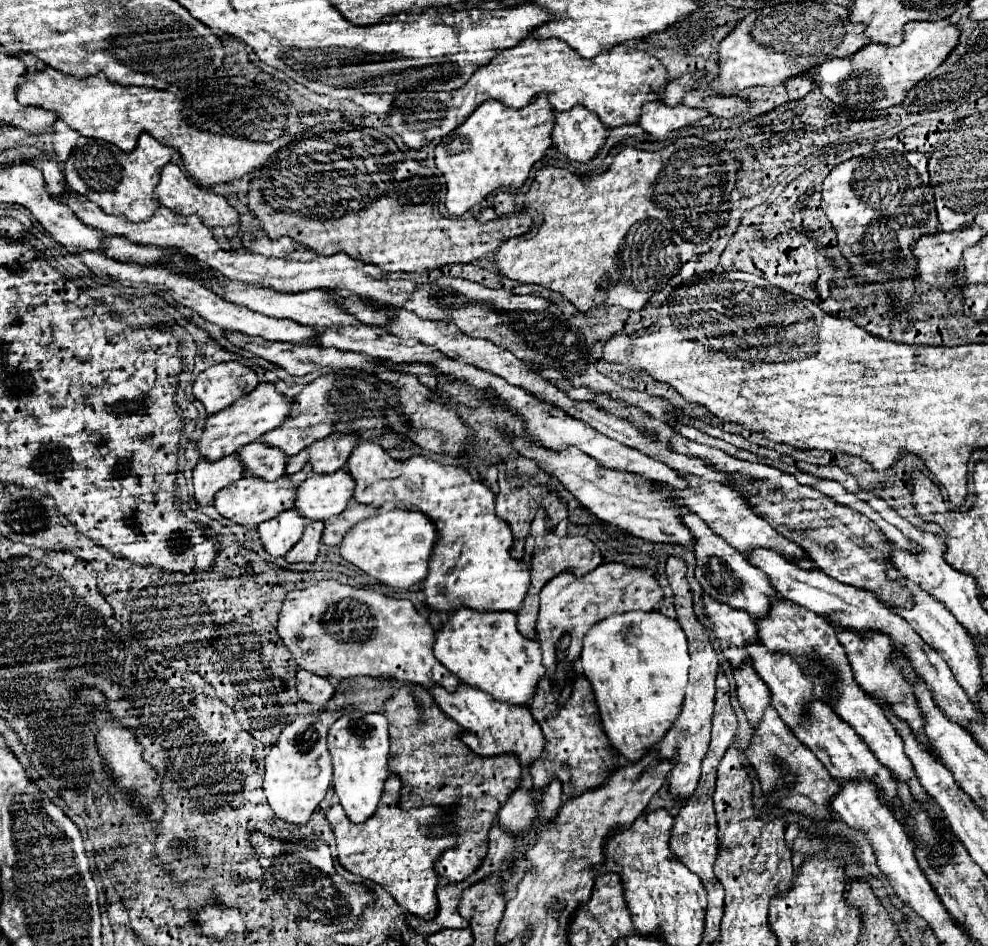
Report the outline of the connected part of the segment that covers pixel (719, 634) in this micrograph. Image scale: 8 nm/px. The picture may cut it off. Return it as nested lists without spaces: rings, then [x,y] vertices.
[[[704,594],[704,614],[712,620],[712,632],[720,642],[720,650],[732,666],[748,662],[746,642],[756,642],[758,632],[754,620],[744,612]]]

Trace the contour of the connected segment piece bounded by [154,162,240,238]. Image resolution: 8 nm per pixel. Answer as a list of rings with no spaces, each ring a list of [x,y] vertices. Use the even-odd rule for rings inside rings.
[[[166,164],[162,168],[162,174],[160,174],[160,184],[156,186],[154,190],[154,198],[160,202],[160,206],[166,206],[170,208],[174,214],[180,214],[180,216],[190,216],[190,214],[196,214],[200,216],[200,220],[206,224],[206,226],[222,226],[224,228],[224,234],[226,238],[234,238],[238,234],[238,228],[240,228],[240,222],[238,222],[238,212],[226,202],[226,198],[222,194],[214,194],[202,186],[198,186],[194,180],[186,178],[186,174],[176,166],[176,164]]]

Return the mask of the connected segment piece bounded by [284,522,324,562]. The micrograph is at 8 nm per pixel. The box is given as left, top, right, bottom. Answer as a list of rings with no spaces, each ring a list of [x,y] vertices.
[[[310,522],[304,528],[300,542],[284,556],[288,562],[314,562],[318,556],[318,546],[322,538],[324,522]]]

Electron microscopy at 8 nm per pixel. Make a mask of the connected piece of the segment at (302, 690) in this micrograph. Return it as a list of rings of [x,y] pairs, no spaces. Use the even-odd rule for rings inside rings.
[[[298,670],[296,690],[298,690],[300,700],[324,706],[330,700],[330,696],[334,694],[334,684],[328,678],[322,678],[322,676],[314,674],[314,672]]]

